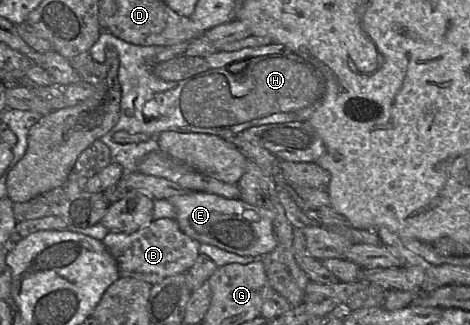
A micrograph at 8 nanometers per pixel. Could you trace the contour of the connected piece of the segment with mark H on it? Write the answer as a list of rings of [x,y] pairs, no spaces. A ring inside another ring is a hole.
[[[102,30],[98,40],[89,51],[93,60],[104,63],[105,49],[110,45],[114,46],[119,54],[118,77],[122,89],[121,110],[117,124],[100,139],[109,147],[112,163],[120,164],[124,173],[138,172],[138,164],[143,157],[149,153],[160,151],[156,137],[165,131],[209,133],[219,136],[221,132],[231,131],[237,134],[250,127],[271,123],[304,122],[317,110],[325,95],[325,82],[319,71],[310,61],[293,51],[250,56],[233,62],[226,67],[211,68],[183,80],[164,81],[152,72],[155,66],[155,57],[164,48],[163,46],[135,45]],[[151,100],[158,104],[159,117],[146,117],[144,114],[144,107]],[[122,130],[131,135],[146,133],[151,138],[148,141],[139,143],[116,143],[114,135]]]

